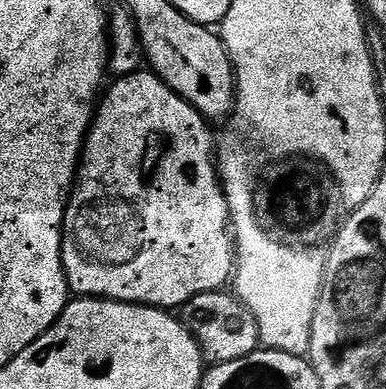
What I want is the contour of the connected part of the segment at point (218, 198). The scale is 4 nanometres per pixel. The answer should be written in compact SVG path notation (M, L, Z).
M151 71L131 73L115 78L111 83L113 85L107 86L92 118L92 127L88 130L82 160L68 198L68 210L64 213L64 228L60 238L64 274L69 290L84 299L125 301L131 305L153 305L155 309L176 311L190 299L194 299L194 295L202 295L215 289L223 290L227 286L224 284L233 280L236 267L236 242L232 235L232 220L228 214L224 187L220 184L214 149L212 153L212 137L208 134L209 122L201 117L189 101L182 100L161 77Z

